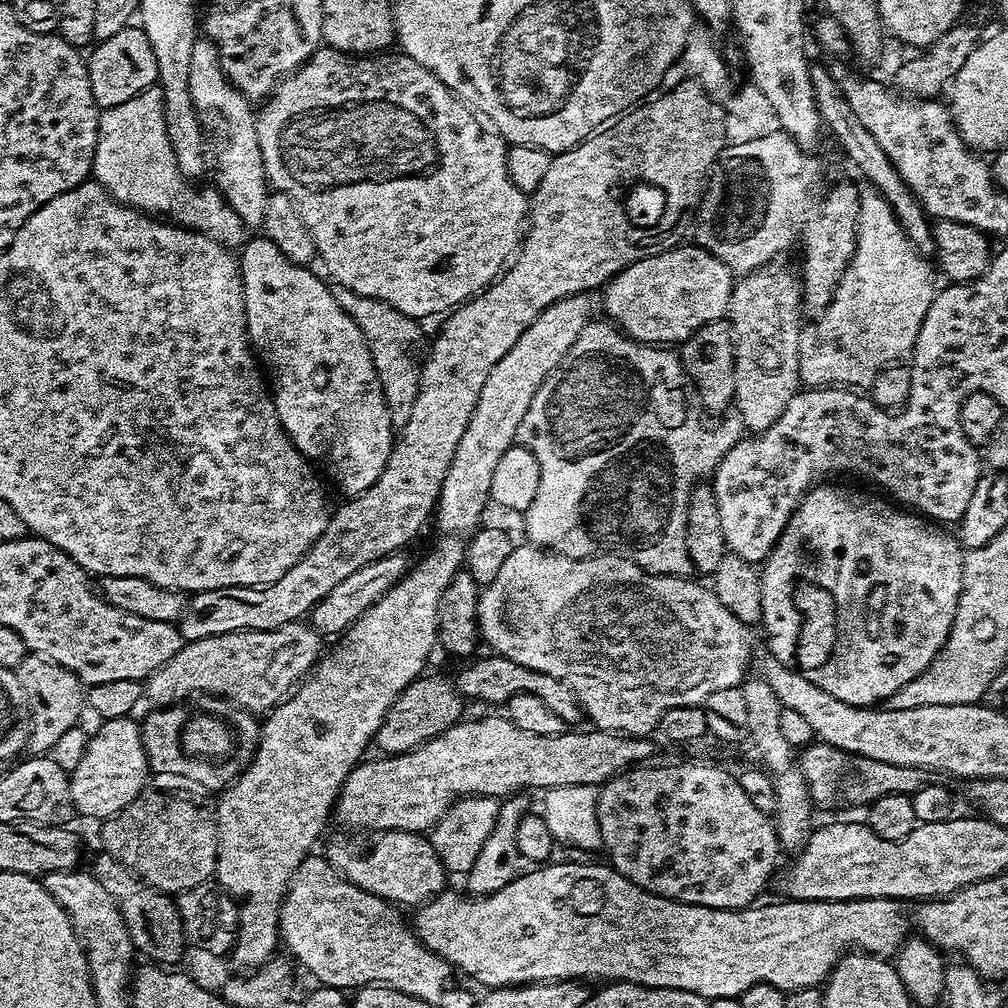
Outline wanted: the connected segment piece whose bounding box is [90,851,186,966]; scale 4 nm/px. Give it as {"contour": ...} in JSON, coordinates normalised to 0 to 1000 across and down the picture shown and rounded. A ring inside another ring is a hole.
{"contour":[[[100,844],[98,848],[99,850],[89,858],[89,864],[93,871],[97,871],[97,875],[101,875],[101,879],[105,879],[109,891],[113,891],[131,932],[132,941],[138,947],[140,944],[144,953],[156,958],[178,957],[175,955],[183,948],[185,930],[174,892],[168,886],[159,885],[145,874],[131,868],[131,864],[118,857],[107,845]]]}

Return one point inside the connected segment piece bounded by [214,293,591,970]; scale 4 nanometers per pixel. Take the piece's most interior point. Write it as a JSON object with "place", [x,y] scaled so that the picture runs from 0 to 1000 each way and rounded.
{"place":[267,811]}

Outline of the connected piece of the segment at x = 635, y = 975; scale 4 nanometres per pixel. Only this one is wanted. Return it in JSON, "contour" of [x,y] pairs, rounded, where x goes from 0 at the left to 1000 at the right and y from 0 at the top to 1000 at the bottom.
{"contour":[[[541,856],[528,863],[532,865],[521,864],[485,889],[468,892],[441,883],[414,904],[417,906],[413,909],[411,924],[425,943],[443,952],[449,961],[469,968],[484,982],[545,972],[582,970],[584,973],[638,976],[641,980],[676,980],[690,984],[703,993],[725,988],[732,990],[749,976],[763,976],[779,985],[790,984],[793,980],[809,980],[816,977],[836,948],[846,942],[859,944],[862,948],[885,950],[902,928],[901,913],[893,902],[892,892],[779,892],[776,897],[758,897],[755,901],[743,899],[733,903],[684,900],[679,909],[679,921],[683,925],[673,926],[667,945],[655,949],[659,940],[655,932],[659,925],[655,921],[647,922],[647,917],[659,917],[663,913],[658,905],[661,898],[658,892],[639,893],[640,886],[602,856],[552,856]]]}

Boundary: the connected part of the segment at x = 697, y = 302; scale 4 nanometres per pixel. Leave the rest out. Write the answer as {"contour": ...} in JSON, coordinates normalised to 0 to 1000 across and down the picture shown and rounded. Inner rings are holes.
{"contour":[[[686,245],[675,246],[672,250],[655,250],[652,254],[643,254],[616,266],[597,286],[602,316],[618,326],[626,336],[648,343],[667,343],[667,340],[678,339],[697,321],[715,316],[722,309],[728,271],[699,246]]]}

